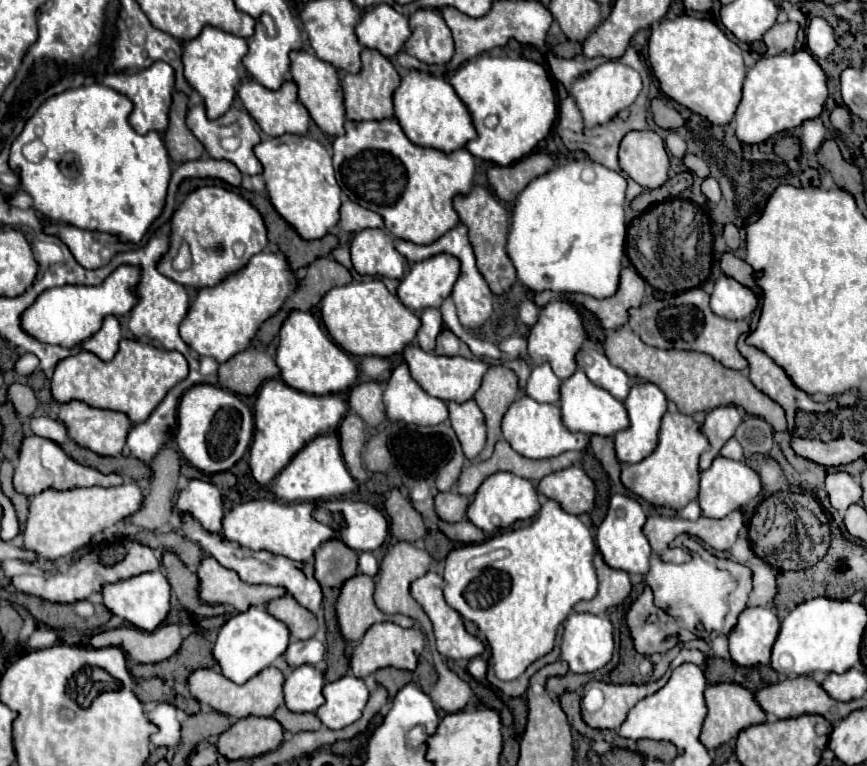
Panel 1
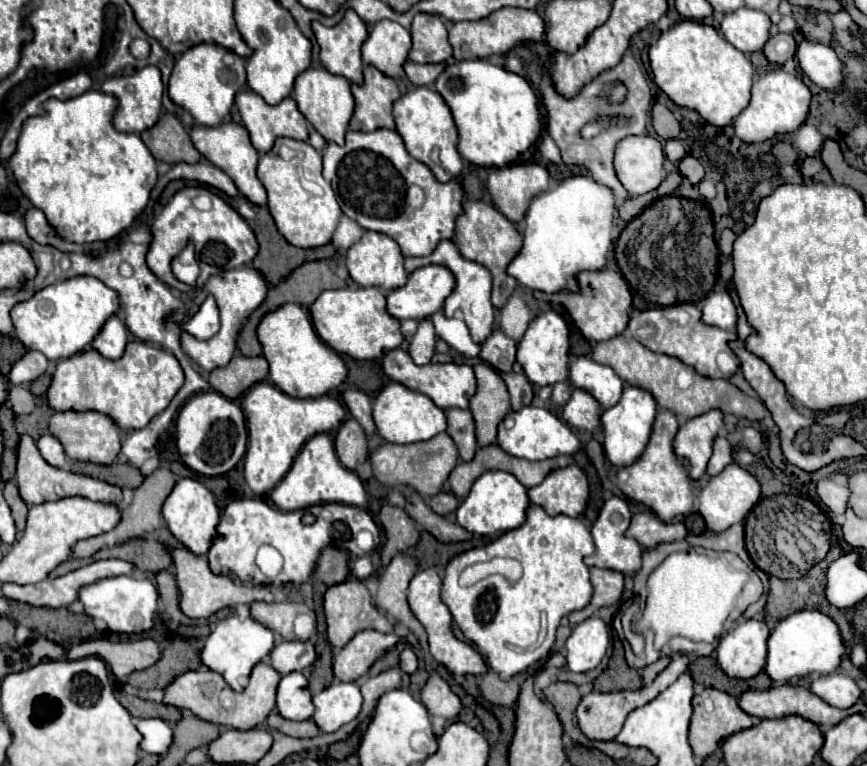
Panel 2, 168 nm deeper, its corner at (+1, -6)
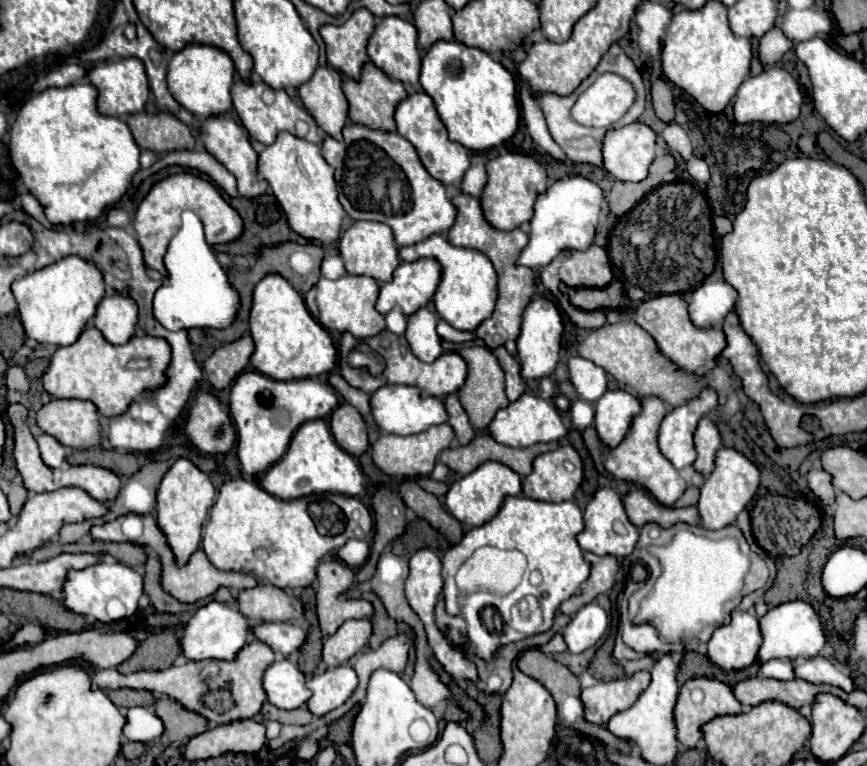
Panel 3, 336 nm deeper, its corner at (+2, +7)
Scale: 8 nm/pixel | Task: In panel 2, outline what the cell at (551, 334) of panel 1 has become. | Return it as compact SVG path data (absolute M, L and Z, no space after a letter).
M547 310L535 316L529 322L529 328L517 346L517 362L523 366L523 372L529 378L529 382L537 384L539 388L567 380L569 374L567 354L569 354L569 328L555 310Z

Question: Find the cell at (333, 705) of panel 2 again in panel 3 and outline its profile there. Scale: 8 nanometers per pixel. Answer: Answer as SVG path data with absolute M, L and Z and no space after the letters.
M340 665L312 675L306 685L312 691L312 697L308 699L308 709L312 715L322 717L324 713L338 709L352 697L358 687L358 677L350 665Z

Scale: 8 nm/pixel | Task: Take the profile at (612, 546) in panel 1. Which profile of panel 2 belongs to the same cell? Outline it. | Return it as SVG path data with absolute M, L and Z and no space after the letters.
M613 496L613 498L609 498L603 504L595 524L591 526L591 536L593 536L593 542L595 542L595 552L585 558L587 566L609 568L609 570L617 570L617 572L623 572L623 574L635 574L641 568L643 548L639 546L639 542L635 538L625 534L627 528L629 528L629 520L631 520L629 506L621 498Z

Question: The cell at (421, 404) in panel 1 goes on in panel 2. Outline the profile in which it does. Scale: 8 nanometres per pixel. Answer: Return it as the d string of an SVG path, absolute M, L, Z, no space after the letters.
M387 384L381 394L373 402L373 420L377 424L377 432L383 436L387 442L395 444L413 444L421 440L429 440L437 436L439 432L445 432L447 420L441 408L433 404L431 398L427 398L421 392L413 392L401 384Z

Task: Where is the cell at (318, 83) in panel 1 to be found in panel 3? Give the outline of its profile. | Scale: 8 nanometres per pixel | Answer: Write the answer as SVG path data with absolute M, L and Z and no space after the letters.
M320 65L314 75L300 85L298 95L318 127L330 137L342 141L342 127L348 121L348 101L342 93L342 79L334 67Z

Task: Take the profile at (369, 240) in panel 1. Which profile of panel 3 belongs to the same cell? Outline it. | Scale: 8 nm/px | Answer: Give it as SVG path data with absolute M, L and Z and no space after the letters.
M354 221L340 239L340 257L344 259L346 271L350 275L368 275L380 283L392 281L392 273L400 263L392 229L378 221Z

